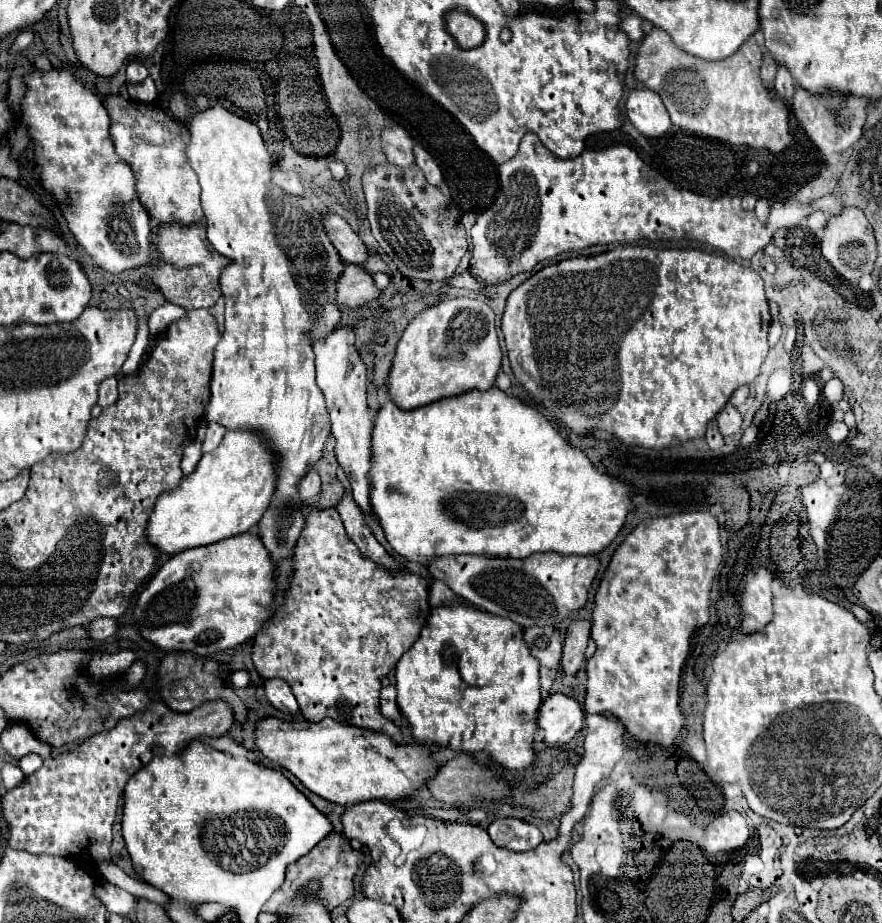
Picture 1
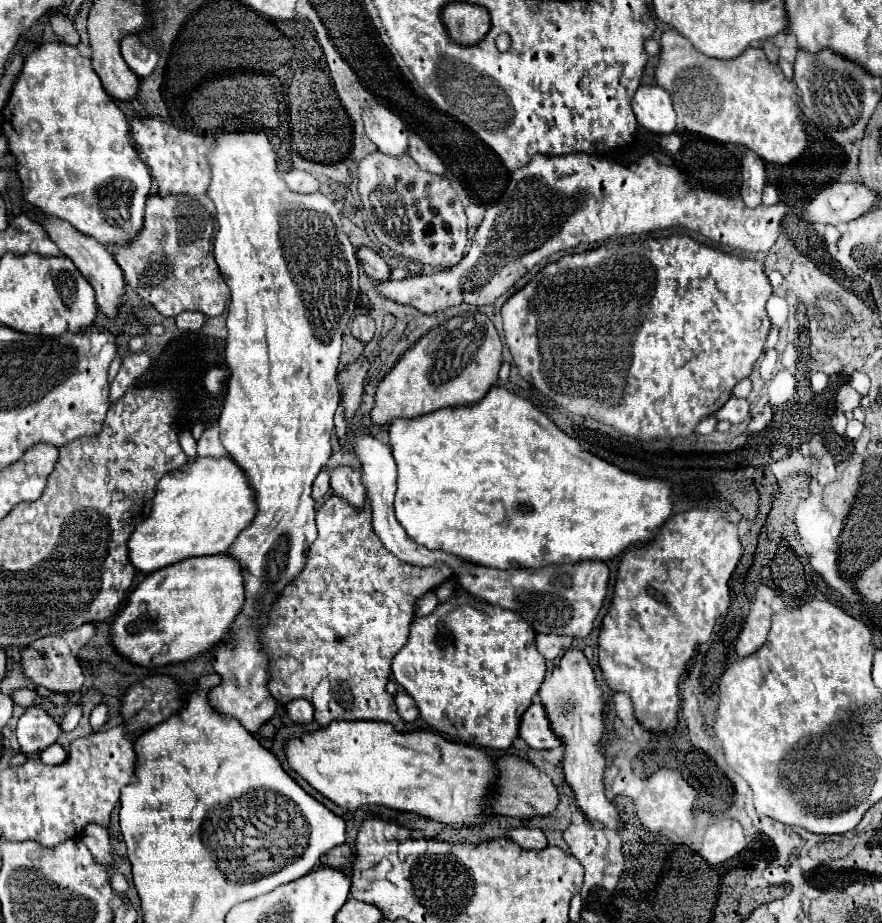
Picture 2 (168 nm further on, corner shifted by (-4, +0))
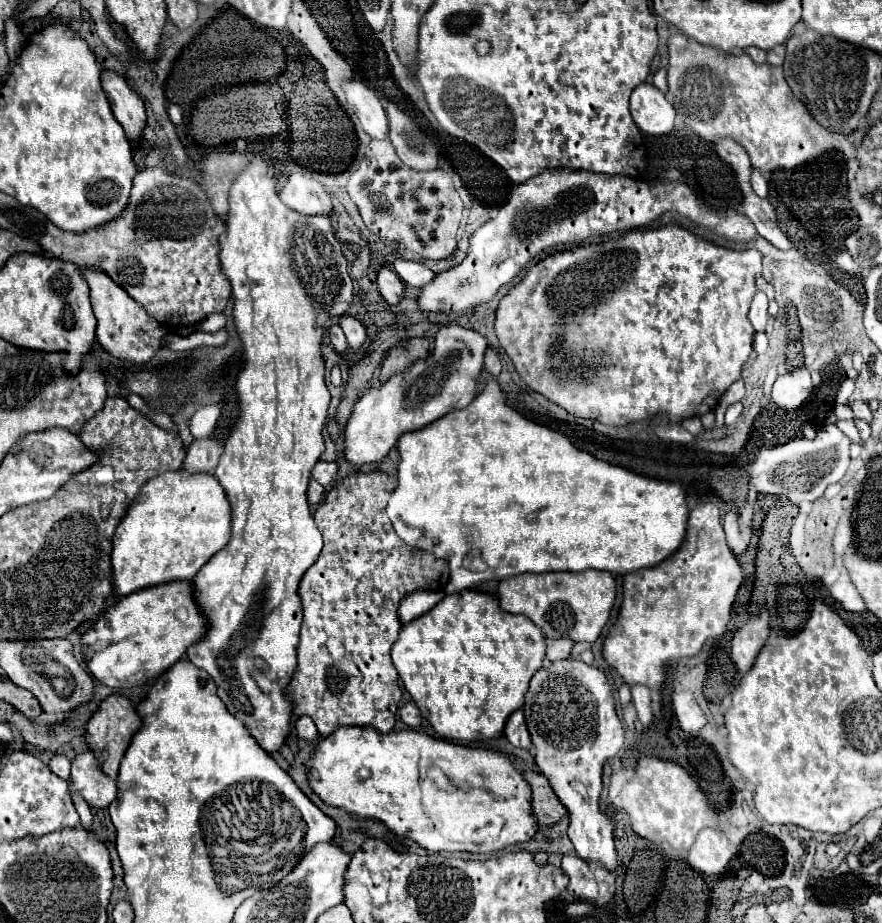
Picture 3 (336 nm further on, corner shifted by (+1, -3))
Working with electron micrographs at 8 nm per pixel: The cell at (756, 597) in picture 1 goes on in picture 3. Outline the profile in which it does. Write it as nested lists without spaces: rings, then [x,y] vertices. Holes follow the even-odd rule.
[[[765,609],[759,611],[759,615],[751,617],[733,637],[731,641],[731,657],[741,673],[749,671],[753,665],[753,659],[765,645],[765,639],[769,635],[769,615]]]

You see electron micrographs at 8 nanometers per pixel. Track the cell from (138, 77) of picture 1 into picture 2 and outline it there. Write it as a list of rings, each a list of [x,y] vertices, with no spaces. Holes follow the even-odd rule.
[[[124,36],[120,42],[120,52],[130,70],[134,70],[140,78],[148,76],[160,58],[160,54],[146,48],[138,36]]]

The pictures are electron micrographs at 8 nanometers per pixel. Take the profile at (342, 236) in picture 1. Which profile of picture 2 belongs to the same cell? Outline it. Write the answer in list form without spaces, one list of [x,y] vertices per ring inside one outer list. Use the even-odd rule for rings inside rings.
[[[360,248],[356,256],[358,256],[358,260],[360,260],[360,264],[362,264],[362,268],[366,270],[368,276],[372,276],[372,278],[376,278],[380,282],[390,280],[390,268],[388,268],[388,264],[374,250]]]

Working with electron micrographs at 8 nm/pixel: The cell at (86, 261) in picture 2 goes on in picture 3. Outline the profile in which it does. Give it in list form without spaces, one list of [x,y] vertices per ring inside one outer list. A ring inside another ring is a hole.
[[[87,267],[87,269],[81,269],[81,275],[91,289],[91,305],[97,319],[97,341],[101,343],[101,347],[125,363],[149,363],[155,351],[159,349],[163,337],[167,335],[167,329],[161,327],[107,273],[95,267]]]

